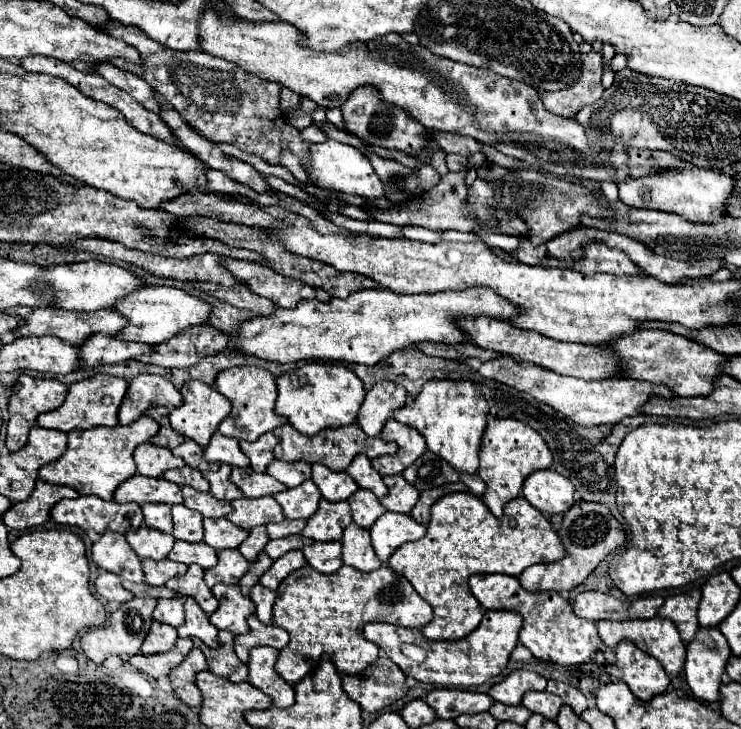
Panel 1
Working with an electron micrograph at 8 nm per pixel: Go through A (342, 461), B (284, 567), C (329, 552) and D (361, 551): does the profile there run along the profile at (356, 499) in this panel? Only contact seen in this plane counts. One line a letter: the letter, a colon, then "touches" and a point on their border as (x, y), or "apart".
A: apart
B: apart
C: apart
D: touches (360, 526)

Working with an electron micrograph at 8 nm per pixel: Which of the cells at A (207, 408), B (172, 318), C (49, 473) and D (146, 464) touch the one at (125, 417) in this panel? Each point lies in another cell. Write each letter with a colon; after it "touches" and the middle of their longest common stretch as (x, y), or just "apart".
A: touches (182, 400)
B: apart
C: touches (131, 422)
D: apart

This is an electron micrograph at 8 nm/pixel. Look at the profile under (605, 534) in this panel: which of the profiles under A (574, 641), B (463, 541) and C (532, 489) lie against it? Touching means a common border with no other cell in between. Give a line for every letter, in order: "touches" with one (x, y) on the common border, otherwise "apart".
A: touches (532, 591)
B: touches (548, 562)
C: touches (569, 508)

